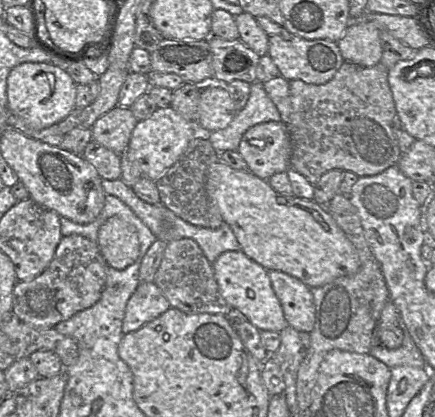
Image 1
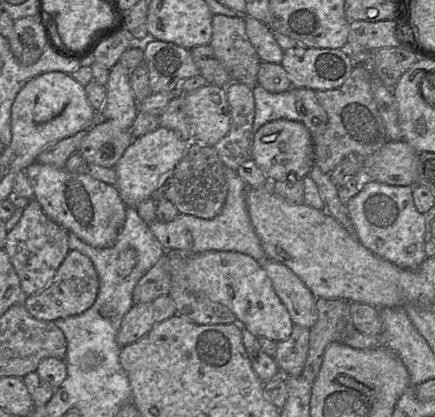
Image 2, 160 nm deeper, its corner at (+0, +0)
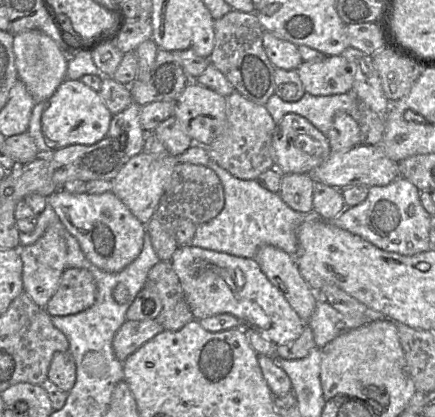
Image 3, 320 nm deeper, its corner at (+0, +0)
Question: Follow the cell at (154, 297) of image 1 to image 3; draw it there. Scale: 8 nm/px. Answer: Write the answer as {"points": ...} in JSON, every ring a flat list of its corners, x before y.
{"points":[[155,319,126,320,113,339,113,349,117,359,124,362,143,344,163,330,163,327]]}

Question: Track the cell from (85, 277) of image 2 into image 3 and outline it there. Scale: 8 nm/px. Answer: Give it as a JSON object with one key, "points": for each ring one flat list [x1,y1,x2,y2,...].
{"points":[[66,268,55,294,48,301,45,311,52,316,80,313,96,301,97,283,85,268]]}

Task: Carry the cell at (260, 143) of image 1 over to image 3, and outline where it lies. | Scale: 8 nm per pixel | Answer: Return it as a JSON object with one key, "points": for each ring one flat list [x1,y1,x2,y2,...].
{"points":[[294,113,286,114,277,124,273,133,272,148,274,167,282,175,309,173,331,154,327,137,306,118]]}

